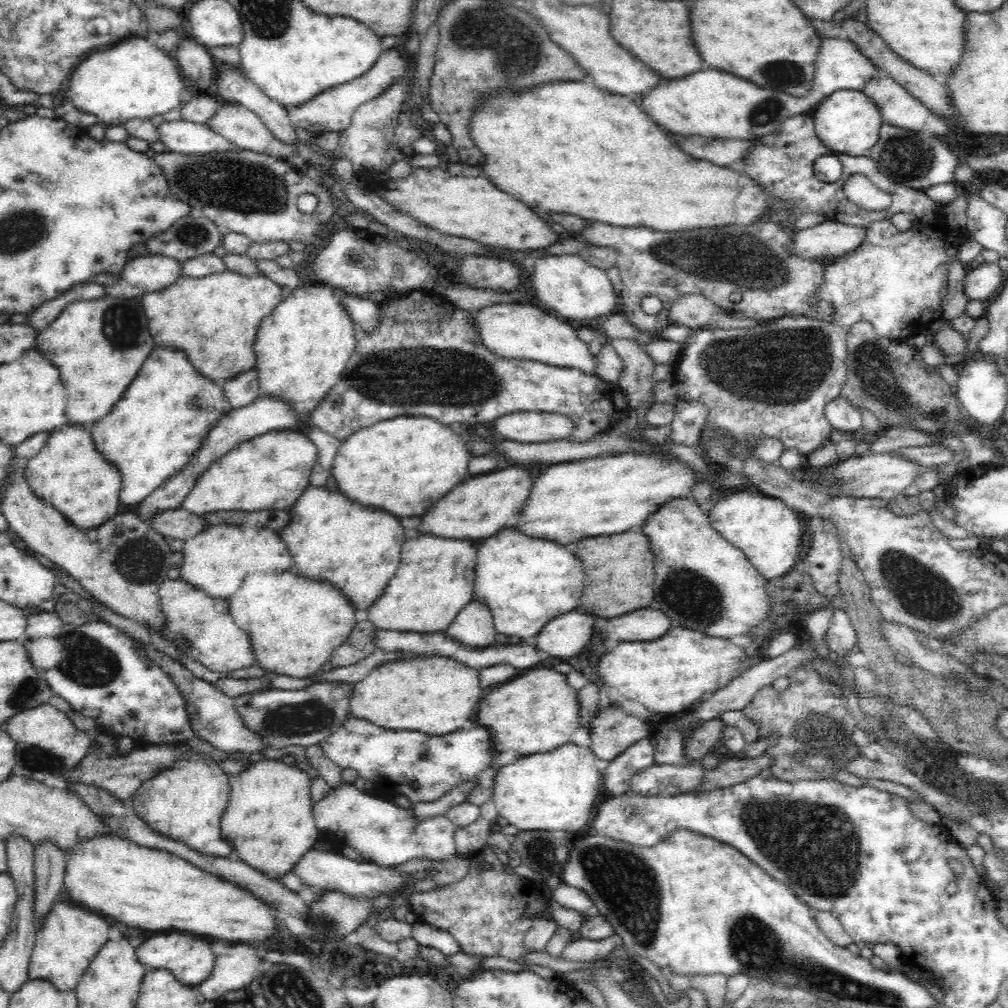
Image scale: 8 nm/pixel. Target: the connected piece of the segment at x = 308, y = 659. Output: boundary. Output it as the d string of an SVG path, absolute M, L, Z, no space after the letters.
M250 572L229 602L231 617L237 626L250 632L250 642L257 666L267 672L306 678L320 671L330 652L338 648L357 623L354 606L329 580L310 580L298 573L264 574Z

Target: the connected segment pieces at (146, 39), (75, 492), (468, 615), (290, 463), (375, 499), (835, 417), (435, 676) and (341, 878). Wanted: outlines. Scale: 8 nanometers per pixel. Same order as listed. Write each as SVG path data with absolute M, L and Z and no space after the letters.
M146 34L124 40L108 50L98 50L98 54L86 54L72 71L69 84L67 104L93 114L105 127L168 113L181 104L182 90L188 87L173 53L160 49L154 38Z
M67 422L52 430L40 452L24 461L24 476L38 498L59 510L80 530L98 528L120 512L122 473L96 449L87 425Z
M475 599L459 608L458 616L454 616L445 631L462 644L476 648L494 643L494 635L497 633L491 610Z
M292 430L272 431L264 436L251 438L238 444L234 450L230 450L220 460L216 460L216 464L210 464L210 468L206 468L196 478L192 490L186 494L186 498L180 502L180 506L197 515L218 511L254 512L254 510L266 510L266 508L288 509L302 494L302 490L308 486L310 470L317 459L317 449L308 436Z
M396 416L392 420L381 420L376 424L361 428L341 441L341 448L335 456L331 473L339 488L350 500L384 508L398 517L420 516L428 506L434 506L448 494L456 484L466 480L469 461L473 458L460 429L463 426L442 424L427 416Z
M841 395L824 406L824 417L834 430L861 433L861 412Z
M412 656L408 660L392 660L376 666L380 670L370 670L364 680L352 685L349 698L349 712L356 718L388 730L412 730L429 735L446 735L454 730L469 727L470 718L476 712L476 706L486 690L480 688L479 669L458 663L457 660L443 656Z
M310 848L304 852L301 860L294 864L292 870L300 877L300 880L313 890L340 891L356 898L374 898L379 894L389 895L394 888L404 885L402 871L394 871L388 867L378 867L368 862L354 862L341 853L322 852Z

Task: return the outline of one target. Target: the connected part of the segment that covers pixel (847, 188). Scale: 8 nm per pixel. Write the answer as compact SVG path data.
M854 175L846 178L842 191L846 199L868 211L886 210L892 202L892 197L887 192L874 186L872 181L864 176Z

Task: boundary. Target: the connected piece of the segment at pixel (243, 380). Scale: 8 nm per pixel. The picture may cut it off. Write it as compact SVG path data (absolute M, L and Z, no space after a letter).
M255 366L248 372L238 374L234 380L228 379L221 385L224 396L234 408L248 406L261 395L260 379L258 379L258 371Z

